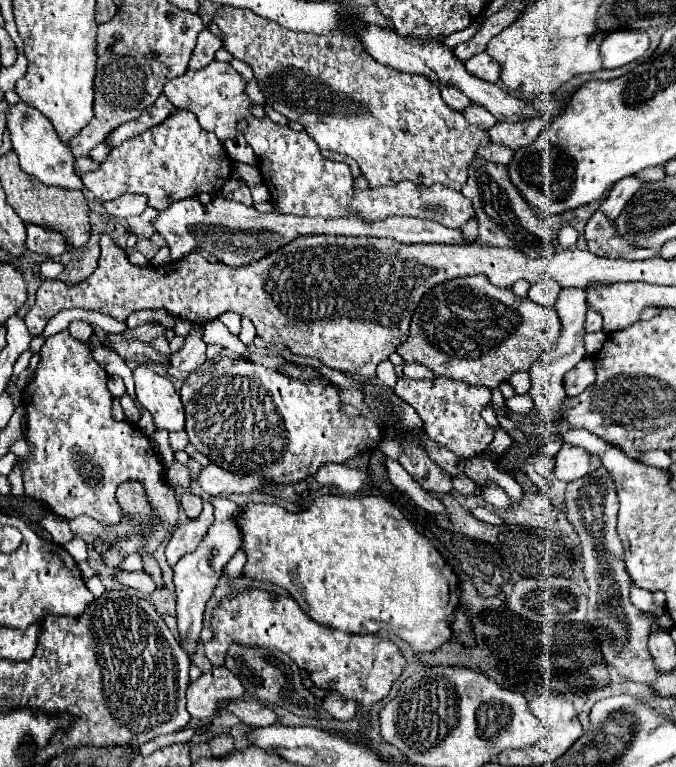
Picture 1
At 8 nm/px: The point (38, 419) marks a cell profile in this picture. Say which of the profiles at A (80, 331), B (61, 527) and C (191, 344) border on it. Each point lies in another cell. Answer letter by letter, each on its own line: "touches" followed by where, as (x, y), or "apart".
A: touches (74, 336)
B: touches (58, 515)
C: apart

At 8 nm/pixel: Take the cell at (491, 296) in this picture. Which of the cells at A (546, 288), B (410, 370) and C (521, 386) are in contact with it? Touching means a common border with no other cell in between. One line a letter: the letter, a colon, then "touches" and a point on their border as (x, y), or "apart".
A: touches (539, 303)
B: touches (423, 365)
C: touches (516, 371)

